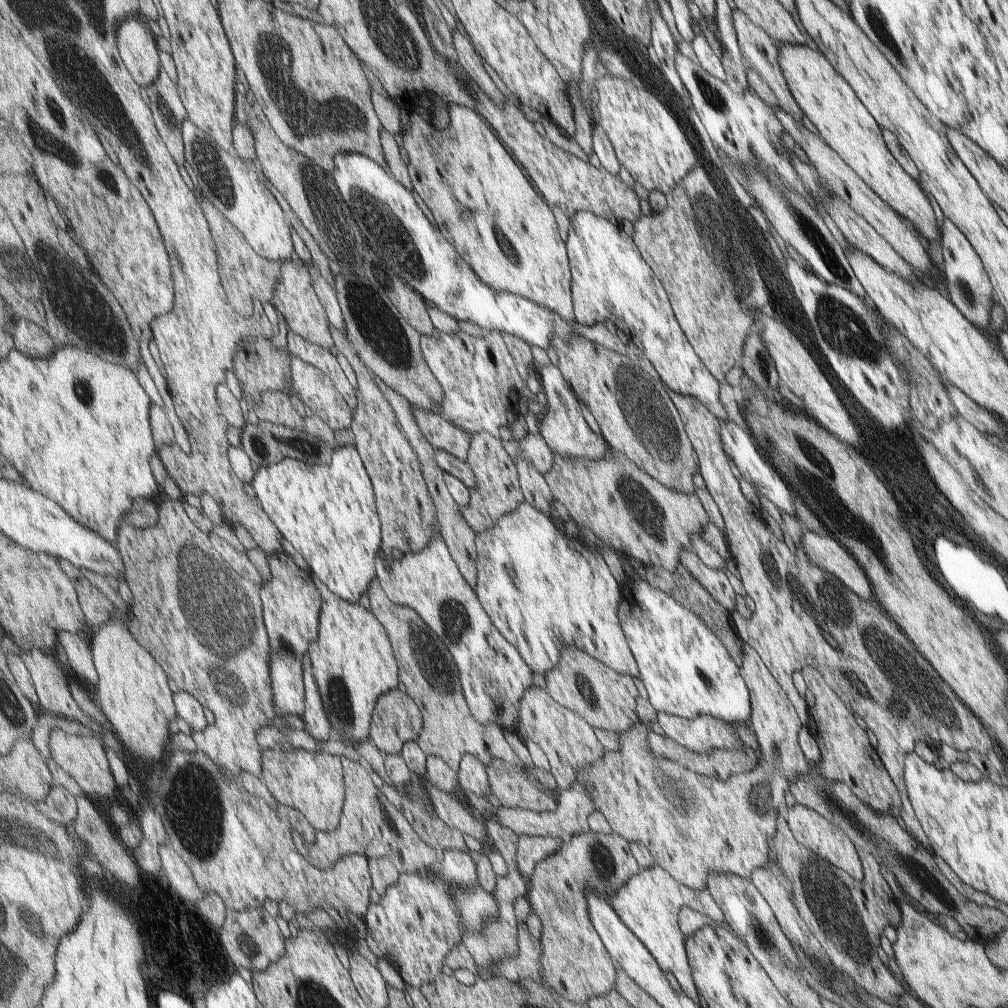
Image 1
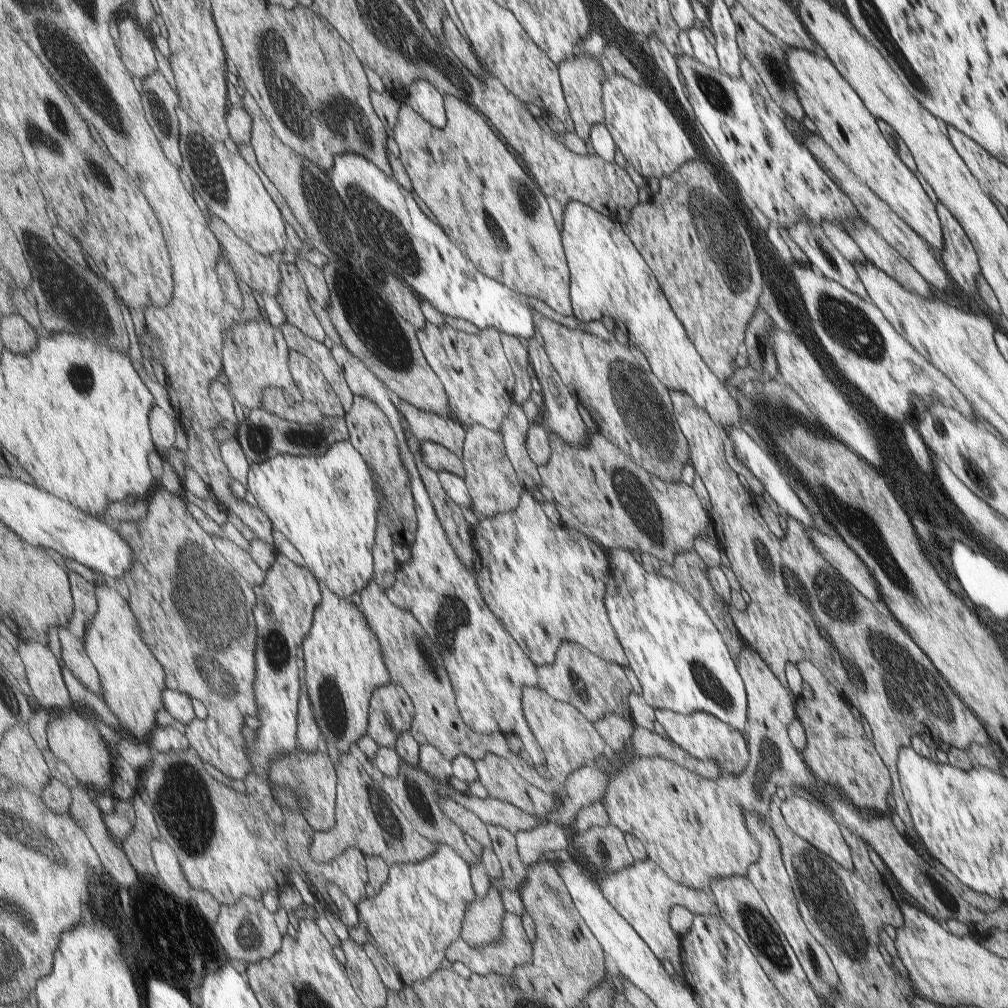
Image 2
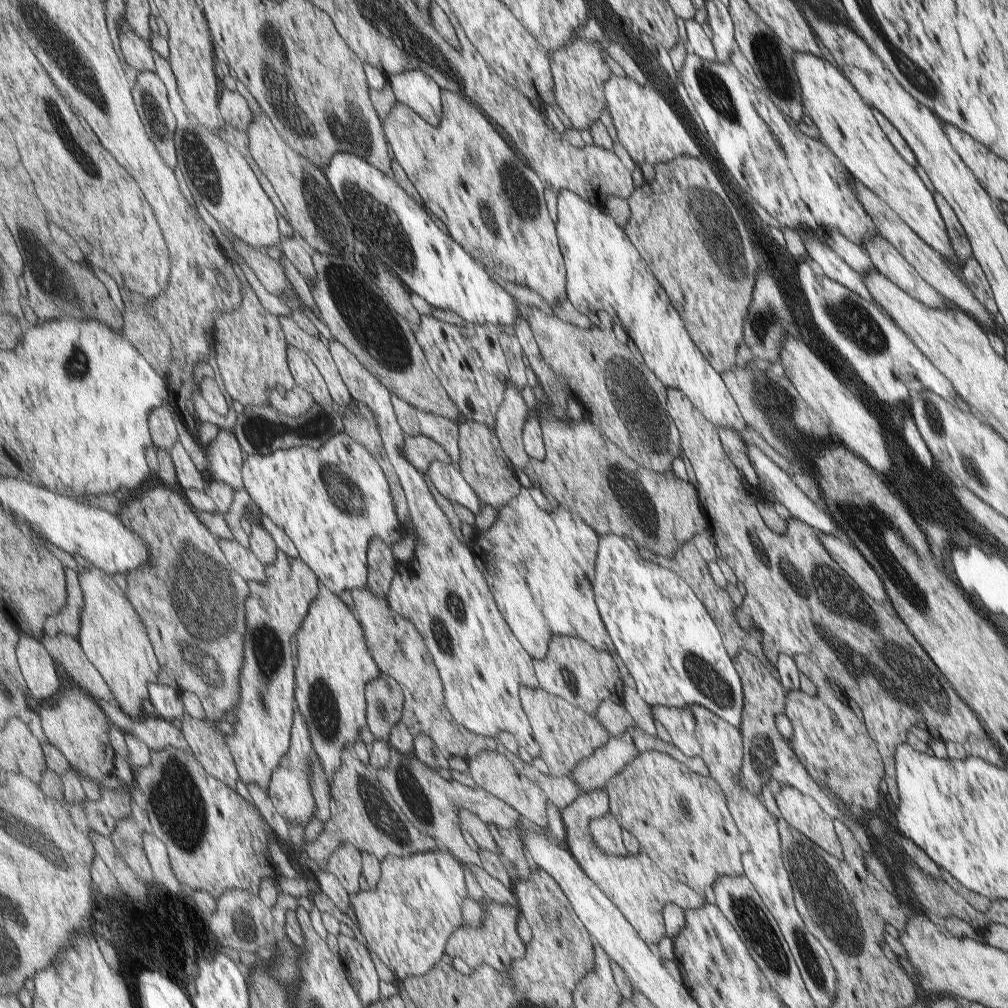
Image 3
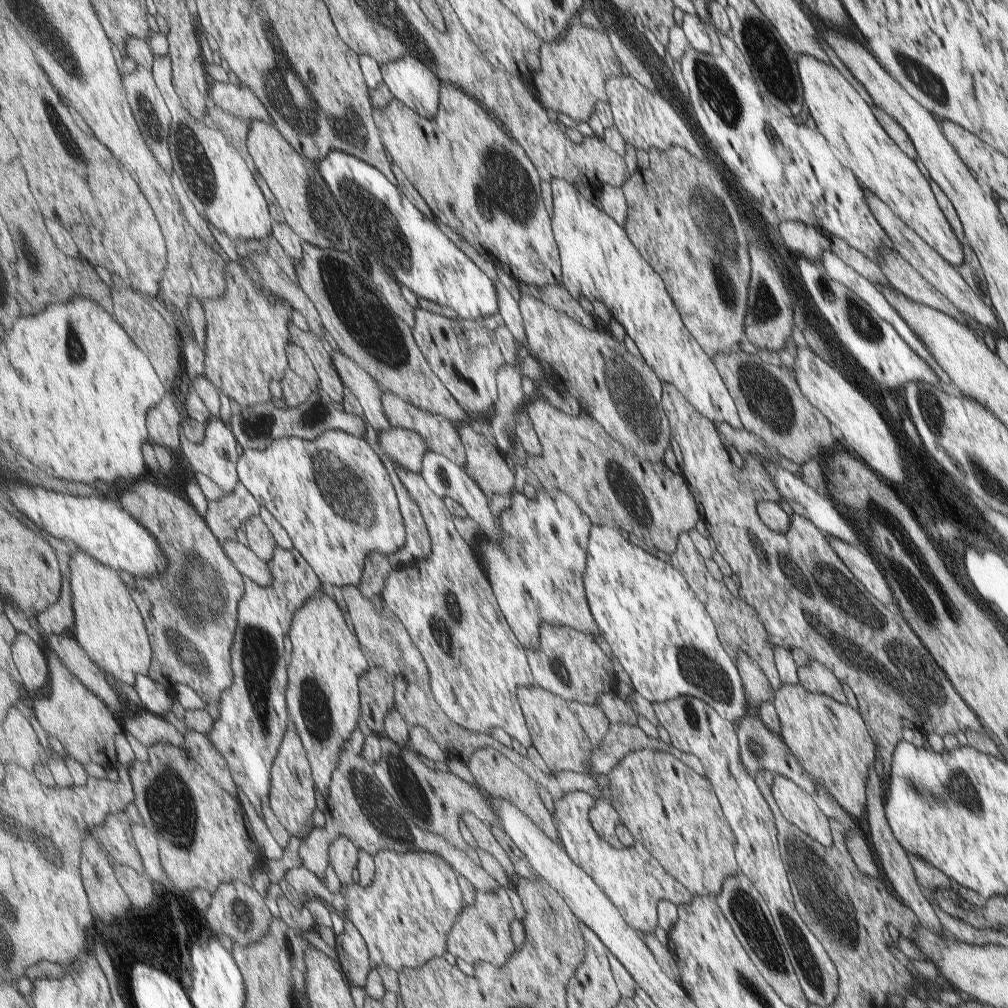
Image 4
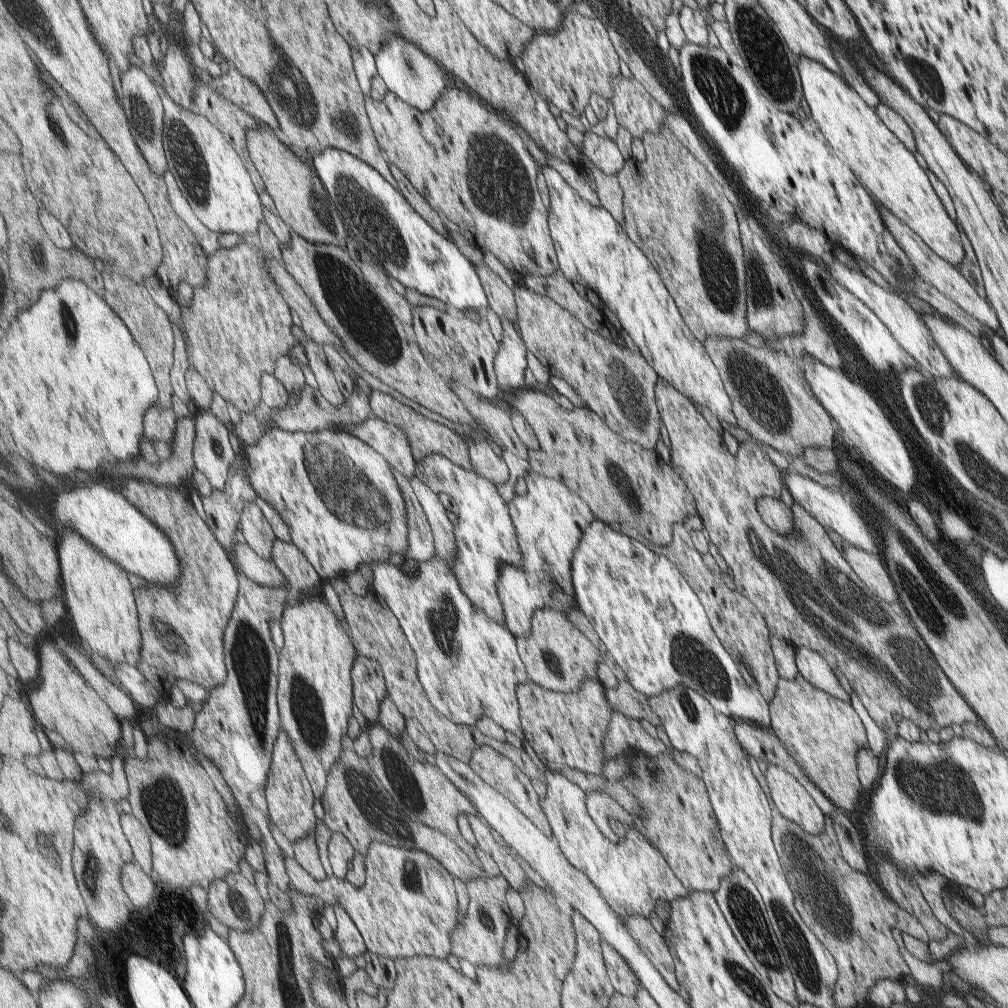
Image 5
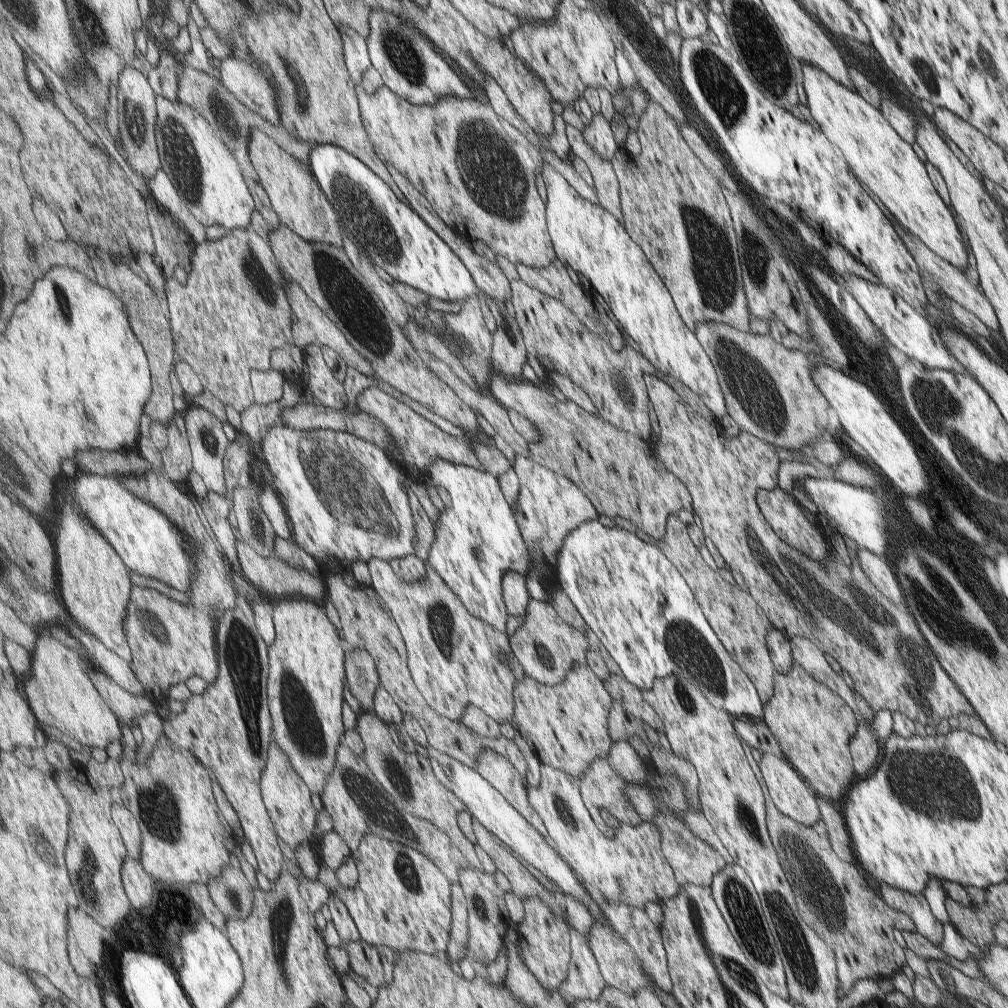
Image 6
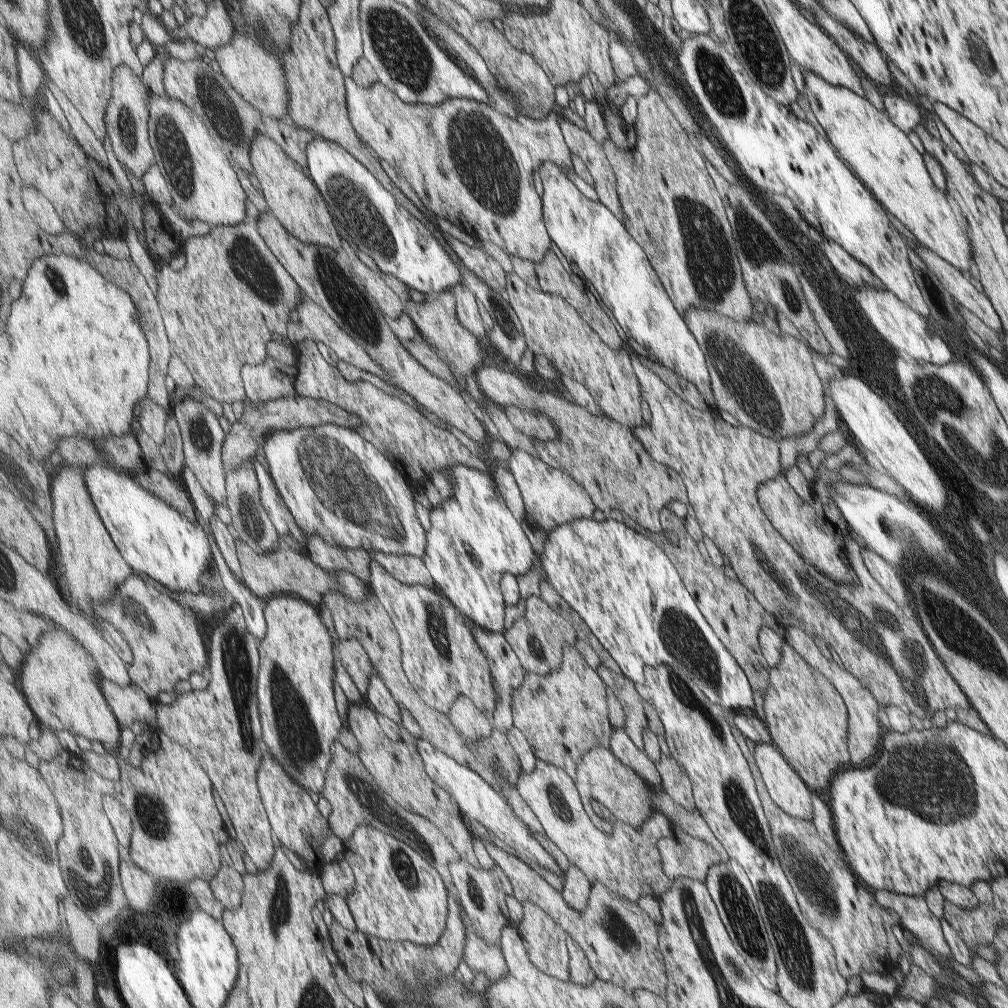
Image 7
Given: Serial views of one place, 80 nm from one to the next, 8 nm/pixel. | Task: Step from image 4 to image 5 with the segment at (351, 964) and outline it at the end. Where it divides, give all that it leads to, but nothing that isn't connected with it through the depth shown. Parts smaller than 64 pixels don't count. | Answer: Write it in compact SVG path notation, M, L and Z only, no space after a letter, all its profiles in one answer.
M341 905L333 907L337 917L337 929L335 937L338 941L342 956L347 958L357 958L367 953L367 945L361 931L357 930L355 922Z

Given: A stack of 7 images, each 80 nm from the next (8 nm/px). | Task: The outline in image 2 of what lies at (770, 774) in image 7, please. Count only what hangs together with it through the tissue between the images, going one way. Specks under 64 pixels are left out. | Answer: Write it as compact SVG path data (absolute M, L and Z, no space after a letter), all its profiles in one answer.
M787 792L785 802L779 802L779 806L784 823L794 835L801 837L807 845L817 849L820 853L827 855L845 870L848 870L849 872L853 870L853 858L850 855L850 849L840 833L840 826L831 818L831 816L829 816L829 814L793 792Z

